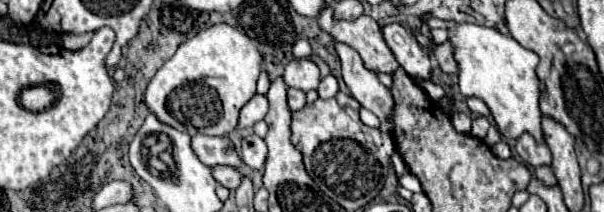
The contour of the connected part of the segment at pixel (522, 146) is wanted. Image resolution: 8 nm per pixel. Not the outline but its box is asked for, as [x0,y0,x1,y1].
[516,136,552,166]

